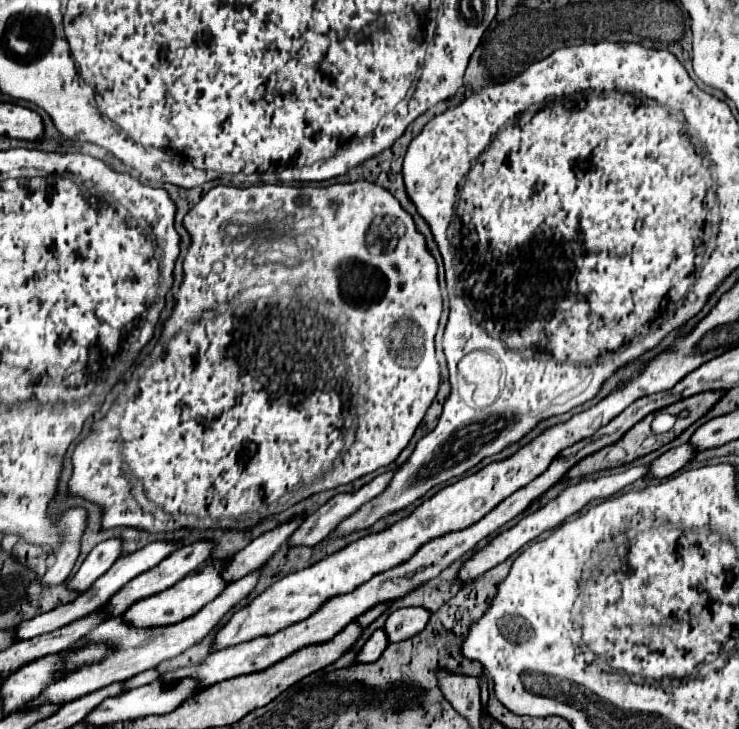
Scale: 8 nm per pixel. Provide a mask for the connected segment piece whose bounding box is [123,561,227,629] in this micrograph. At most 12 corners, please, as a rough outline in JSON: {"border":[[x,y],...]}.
{"border":[[209,561],[123,615],[137,629],[179,623],[227,583],[225,563]]}

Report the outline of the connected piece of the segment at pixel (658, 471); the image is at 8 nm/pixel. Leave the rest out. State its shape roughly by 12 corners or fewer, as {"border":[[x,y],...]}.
{"border":[[685,443],[651,463],[647,477],[669,477],[691,463],[697,451]]}

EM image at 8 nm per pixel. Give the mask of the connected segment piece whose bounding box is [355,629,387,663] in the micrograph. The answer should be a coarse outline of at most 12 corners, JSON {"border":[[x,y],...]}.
{"border":[[385,631],[375,635],[357,653],[355,663],[371,663],[387,647]]}

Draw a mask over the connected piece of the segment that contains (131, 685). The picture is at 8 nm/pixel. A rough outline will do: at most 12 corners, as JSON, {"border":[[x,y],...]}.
{"border":[[157,669],[143,671],[127,681],[127,691],[153,683]]}

